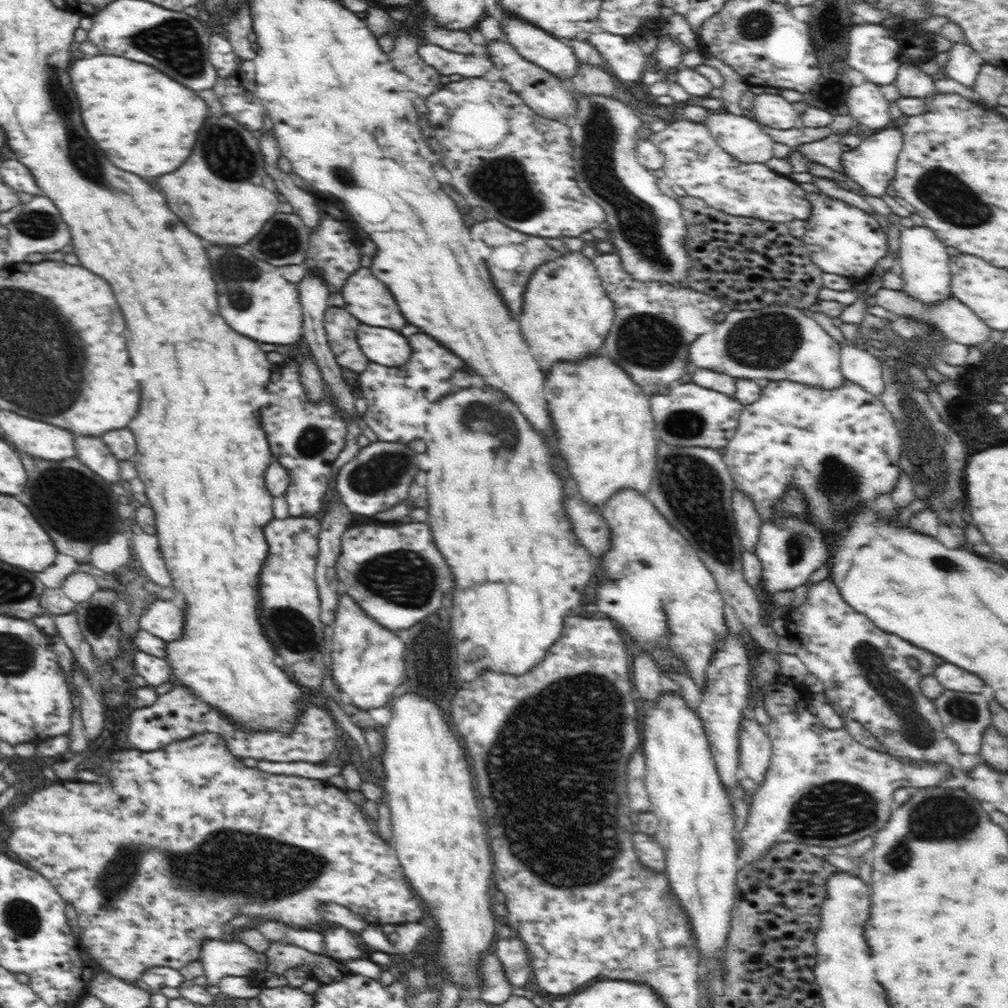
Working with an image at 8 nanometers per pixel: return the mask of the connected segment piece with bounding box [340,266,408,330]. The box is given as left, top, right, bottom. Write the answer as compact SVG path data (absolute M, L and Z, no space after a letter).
M358 268L340 292L346 302L346 311L350 311L361 323L392 330L402 330L408 324L392 292L369 268Z

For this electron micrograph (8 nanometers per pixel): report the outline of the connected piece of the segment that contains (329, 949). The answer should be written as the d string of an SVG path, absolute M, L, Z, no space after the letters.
M337 925L332 930L326 930L323 934L325 944L324 955L339 963L344 962L344 960L348 962L348 960L362 958L364 952L362 952L360 944L356 942L356 936L350 930Z

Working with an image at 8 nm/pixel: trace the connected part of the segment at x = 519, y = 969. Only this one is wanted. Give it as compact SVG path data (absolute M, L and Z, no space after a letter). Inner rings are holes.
M518 936L497 938L494 946L496 946L494 955L498 957L498 961L502 961L504 975L508 977L506 981L510 981L514 987L523 987L532 976L530 957L528 957L524 941Z

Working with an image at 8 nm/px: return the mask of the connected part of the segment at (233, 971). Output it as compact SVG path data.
M224 938L202 942L202 952L197 960L202 961L205 984L217 986L220 979L225 976L254 977L261 971L267 970L266 966L268 966L264 953L254 951L241 941L225 941Z

